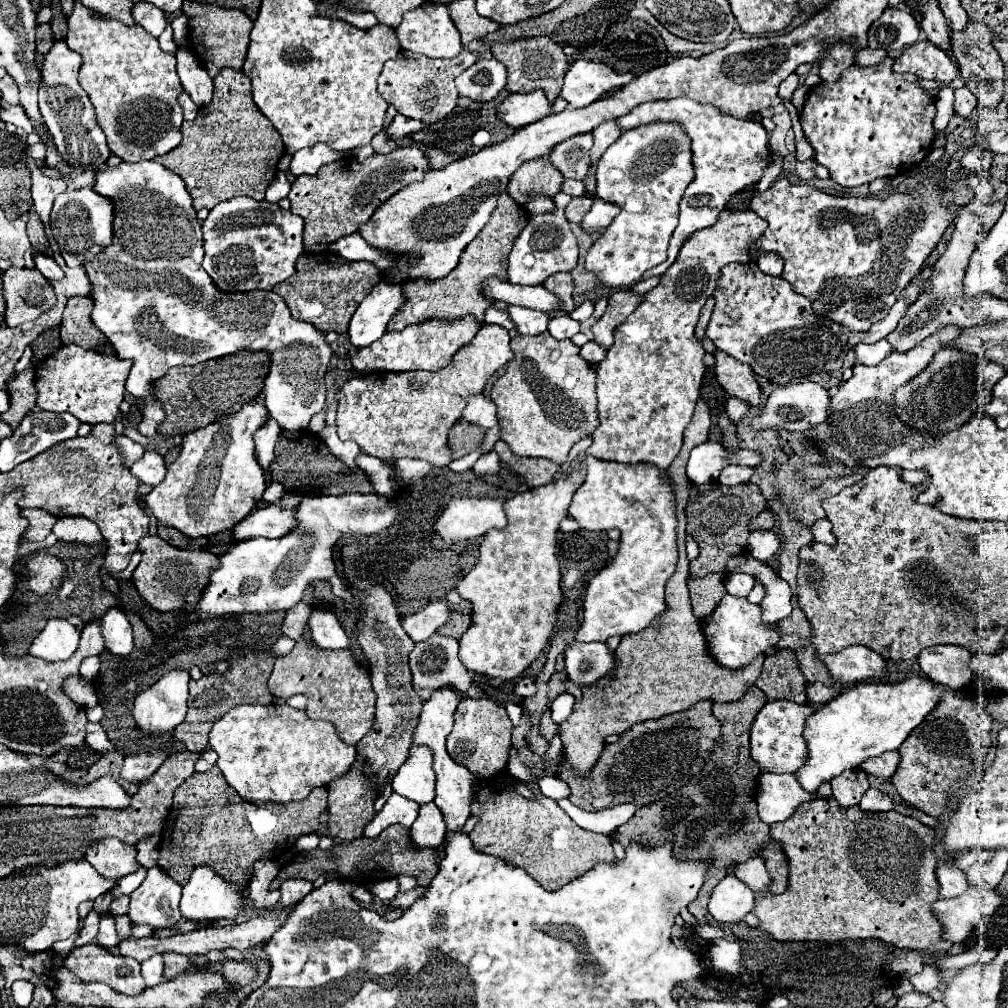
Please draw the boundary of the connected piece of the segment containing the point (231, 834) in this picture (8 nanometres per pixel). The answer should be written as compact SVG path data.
M213 766L209 772L195 772L189 776L175 794L173 808L165 820L163 832L161 832L161 854L157 866L165 870L171 878L175 878L181 886L187 884L191 872L197 866L209 866L215 874L225 878L229 884L237 886L239 890L245 890L251 876L253 876L253 862L257 860L277 860L281 854L293 848L299 836L313 834L319 830L321 814L327 810L327 788L315 788L305 800L297 804L249 804L243 802L237 792L225 782L221 776L221 770Z

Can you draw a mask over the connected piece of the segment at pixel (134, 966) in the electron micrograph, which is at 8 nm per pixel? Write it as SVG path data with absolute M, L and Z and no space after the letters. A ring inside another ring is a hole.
M99 944L73 948L63 964L83 982L101 982L127 996L141 994L147 988L137 960L115 956Z

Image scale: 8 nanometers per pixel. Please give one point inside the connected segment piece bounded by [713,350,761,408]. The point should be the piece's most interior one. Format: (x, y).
(737, 379)

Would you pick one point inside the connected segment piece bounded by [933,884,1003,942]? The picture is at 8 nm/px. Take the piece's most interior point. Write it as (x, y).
(959, 915)

